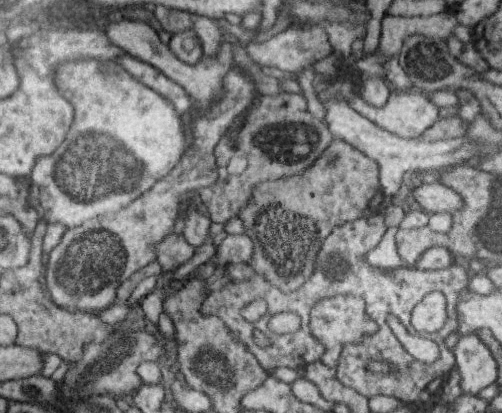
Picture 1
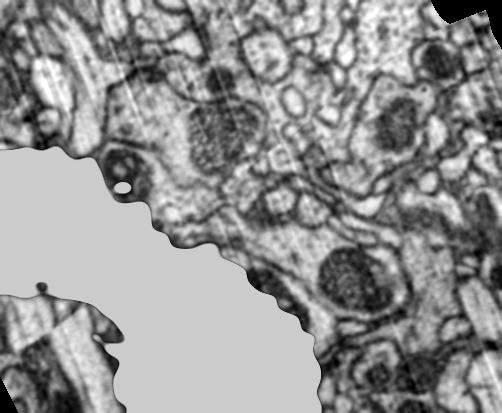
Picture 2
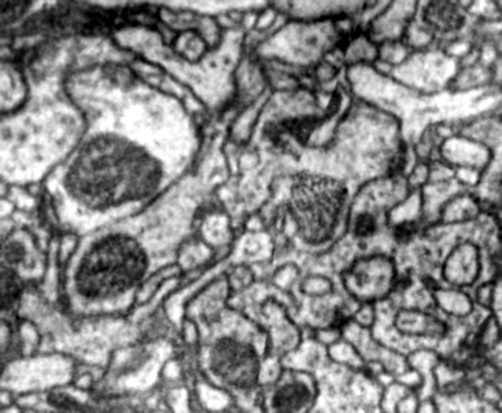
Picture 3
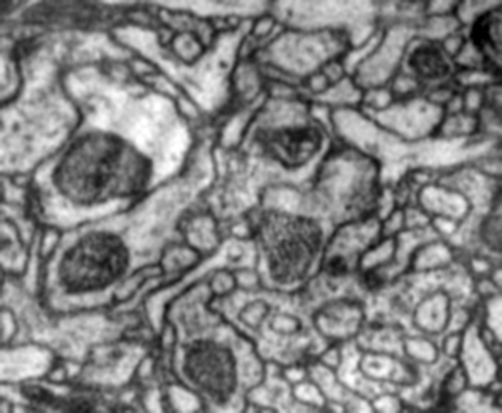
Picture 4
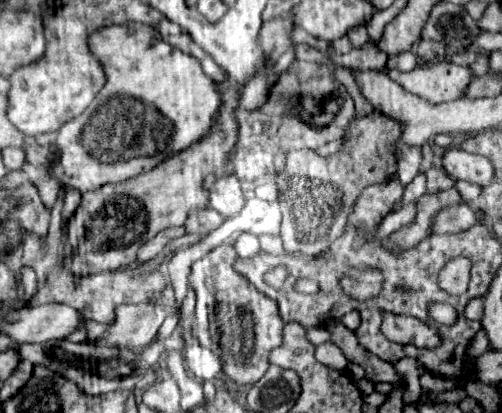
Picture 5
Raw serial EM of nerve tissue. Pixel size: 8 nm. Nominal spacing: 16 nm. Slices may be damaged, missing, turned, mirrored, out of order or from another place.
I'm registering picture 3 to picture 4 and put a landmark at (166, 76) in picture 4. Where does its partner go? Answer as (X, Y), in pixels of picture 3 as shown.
(172, 76)

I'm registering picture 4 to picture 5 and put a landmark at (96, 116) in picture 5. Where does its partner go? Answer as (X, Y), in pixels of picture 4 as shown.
(72, 156)

